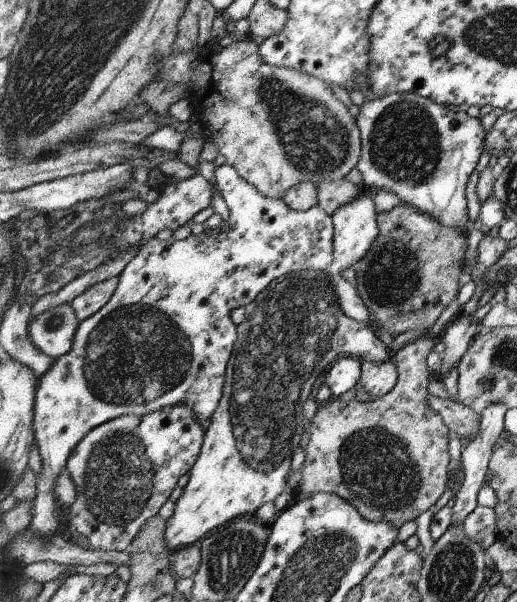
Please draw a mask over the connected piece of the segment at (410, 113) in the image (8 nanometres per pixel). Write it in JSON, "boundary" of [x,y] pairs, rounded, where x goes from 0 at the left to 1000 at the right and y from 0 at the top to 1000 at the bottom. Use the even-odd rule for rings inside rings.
{"boundary":[[[758,154],[741,163],[721,164],[694,174],[691,206],[696,226],[702,229],[696,269],[691,279],[700,289],[700,309],[760,319],[772,329],[776,341],[807,346],[838,360],[839,367],[865,379],[888,379],[903,390],[903,332],[899,309],[903,296],[919,282],[926,259],[934,256],[938,219],[930,213],[926,196],[911,196],[903,184],[878,176],[849,176],[830,163],[803,154]]]}

